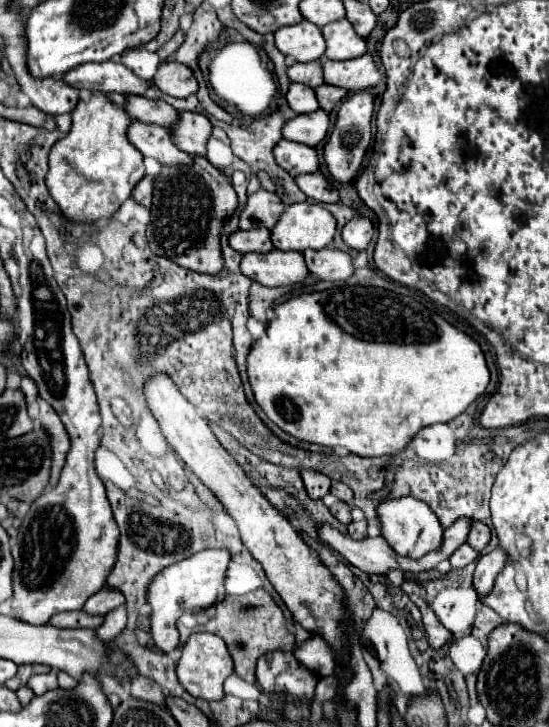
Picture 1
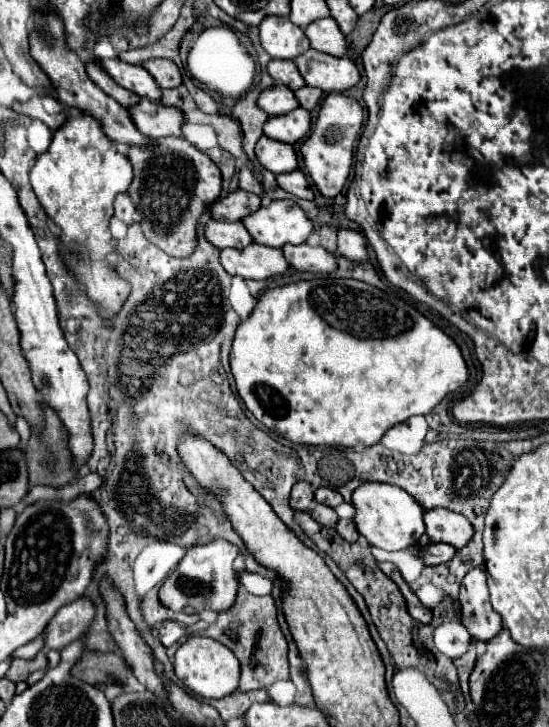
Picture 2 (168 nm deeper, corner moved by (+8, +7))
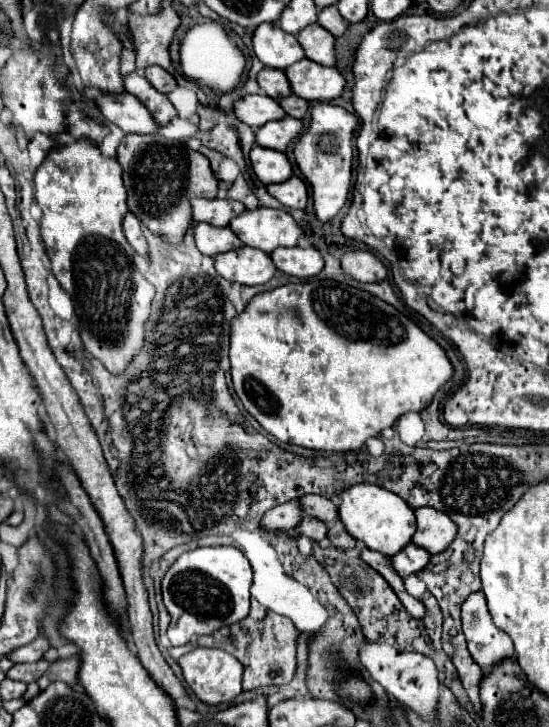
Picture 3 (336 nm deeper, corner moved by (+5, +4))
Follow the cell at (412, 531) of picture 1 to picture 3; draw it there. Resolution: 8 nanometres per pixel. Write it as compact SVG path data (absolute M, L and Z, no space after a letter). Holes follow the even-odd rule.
M356 484L344 490L338 512L340 512L340 520L344 522L352 538L362 540L370 550L376 550L384 556L398 554L402 546L412 542L416 530L414 510L406 506L406 502L398 498L394 492L388 492L386 488L376 484Z

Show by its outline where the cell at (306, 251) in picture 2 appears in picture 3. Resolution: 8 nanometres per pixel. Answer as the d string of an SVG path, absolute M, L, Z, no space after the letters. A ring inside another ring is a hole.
M278 248L270 254L276 268L296 278L316 276L324 268L324 258L316 248Z

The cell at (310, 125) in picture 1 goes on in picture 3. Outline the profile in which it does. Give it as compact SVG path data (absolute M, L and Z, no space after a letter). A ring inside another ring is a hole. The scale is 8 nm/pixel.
M282 118L276 122L268 122L262 128L258 128L256 132L256 140L260 146L278 150L278 152L286 152L288 144L298 138L302 134L302 120L298 118Z

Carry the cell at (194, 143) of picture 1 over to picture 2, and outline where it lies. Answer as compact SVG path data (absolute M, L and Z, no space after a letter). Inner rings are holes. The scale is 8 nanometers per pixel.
M141 99L137 105L129 107L131 121L147 137L179 137L183 115L175 107L155 105L149 99Z

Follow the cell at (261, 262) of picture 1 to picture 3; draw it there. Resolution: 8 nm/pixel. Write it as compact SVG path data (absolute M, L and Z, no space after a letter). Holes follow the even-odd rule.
M250 246L218 254L214 262L220 276L244 286L266 284L276 274L276 266L270 262L268 254Z

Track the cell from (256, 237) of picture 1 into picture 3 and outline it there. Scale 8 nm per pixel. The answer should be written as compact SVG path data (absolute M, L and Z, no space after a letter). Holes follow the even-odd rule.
M196 224L194 240L196 240L198 250L206 256L216 256L220 252L230 252L230 250L242 248L240 238L230 230L230 226L216 228L210 224Z

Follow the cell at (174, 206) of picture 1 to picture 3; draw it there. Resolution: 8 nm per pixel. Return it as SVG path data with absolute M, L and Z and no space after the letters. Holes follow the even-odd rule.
M126 134L118 146L118 162L128 190L128 210L134 212L154 236L172 246L182 242L192 224L190 198L212 200L218 194L218 180L208 158L160 134Z

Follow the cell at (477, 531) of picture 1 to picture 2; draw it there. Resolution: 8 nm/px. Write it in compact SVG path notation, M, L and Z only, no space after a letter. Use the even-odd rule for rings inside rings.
M433 507L425 511L425 535L431 543L449 543L455 549L461 549L469 543L473 535L471 523L455 511L443 507Z

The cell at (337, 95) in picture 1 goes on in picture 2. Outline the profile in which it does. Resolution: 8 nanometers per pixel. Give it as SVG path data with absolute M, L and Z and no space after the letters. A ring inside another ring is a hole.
M301 87L301 89L297 89L295 91L295 97L297 97L297 101L299 101L299 107L303 107L303 109L307 109L307 111L311 111L315 105L317 105L317 101L321 99L321 91L319 89L315 89L315 87Z

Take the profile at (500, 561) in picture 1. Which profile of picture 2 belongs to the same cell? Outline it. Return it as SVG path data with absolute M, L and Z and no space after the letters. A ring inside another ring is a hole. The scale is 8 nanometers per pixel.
M475 567L465 575L457 601L461 623L475 641L487 643L503 629L501 617L491 609L489 603L483 567Z

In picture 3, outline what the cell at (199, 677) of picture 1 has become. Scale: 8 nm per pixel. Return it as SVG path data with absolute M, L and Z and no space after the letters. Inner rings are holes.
M198 646L196 650L184 654L178 662L184 672L184 680L204 704L232 702L242 692L242 664L232 654L226 654L224 650Z

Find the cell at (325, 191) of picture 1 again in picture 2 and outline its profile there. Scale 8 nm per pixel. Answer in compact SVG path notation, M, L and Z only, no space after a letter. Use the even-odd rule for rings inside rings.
M297 169L297 171L291 171L291 173L283 173L277 177L277 185L283 187L283 191L299 197L299 199L309 199L313 201L313 189L307 181L307 177Z

